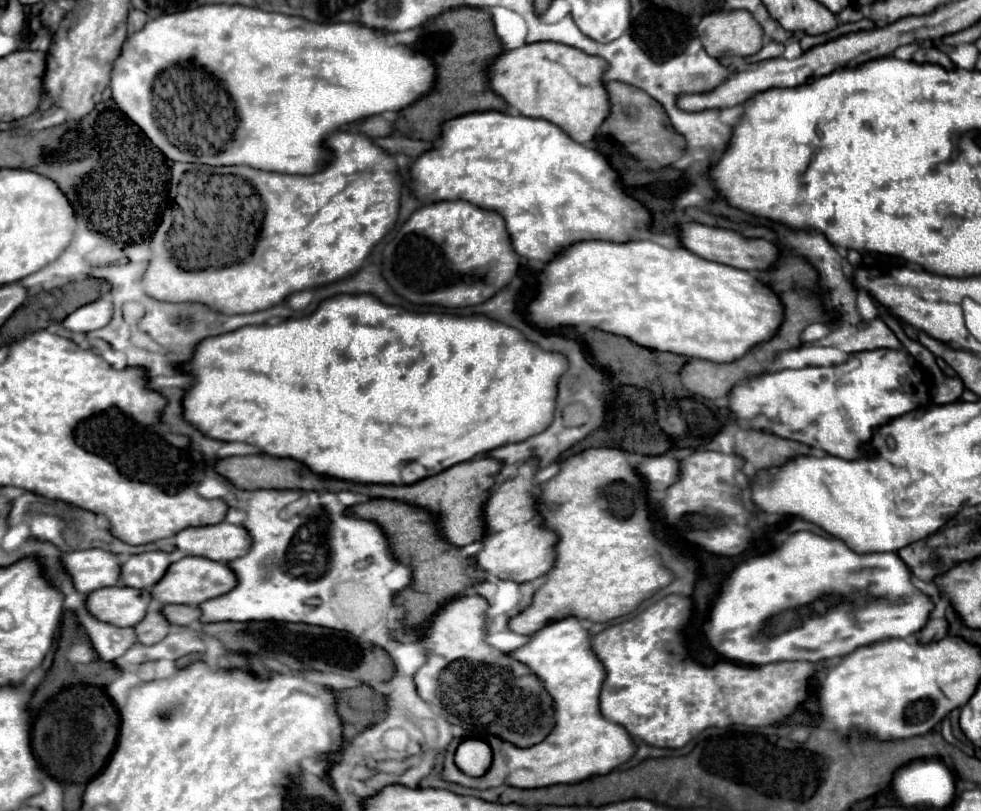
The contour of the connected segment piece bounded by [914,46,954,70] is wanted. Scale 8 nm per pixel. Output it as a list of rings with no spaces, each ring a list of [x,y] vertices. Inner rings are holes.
[[[922,46],[914,54],[914,62],[928,62],[928,64],[938,64],[946,70],[954,70],[954,64],[950,62],[950,58],[942,50],[938,50],[936,46]]]

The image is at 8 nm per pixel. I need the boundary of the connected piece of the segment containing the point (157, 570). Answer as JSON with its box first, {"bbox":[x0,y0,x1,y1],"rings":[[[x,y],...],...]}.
{"bbox":[120,552,170,588],"rings":[[[144,552],[128,556],[120,564],[120,584],[130,588],[152,588],[168,566],[170,558],[166,552]]]}

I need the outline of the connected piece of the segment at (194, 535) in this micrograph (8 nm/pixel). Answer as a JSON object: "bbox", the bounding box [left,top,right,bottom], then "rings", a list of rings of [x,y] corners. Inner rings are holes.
{"bbox":[174,522,250,562],"rings":[[[220,522],[202,528],[186,528],[174,536],[176,548],[186,556],[202,556],[208,560],[230,562],[250,548],[250,536],[242,526]]]}

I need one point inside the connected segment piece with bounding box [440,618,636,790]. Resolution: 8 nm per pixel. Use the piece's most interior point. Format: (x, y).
(580, 745)

